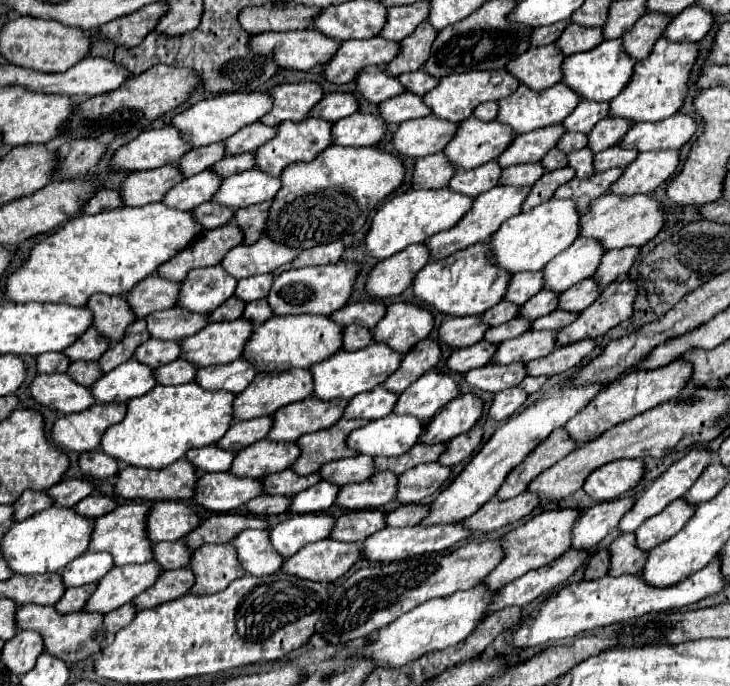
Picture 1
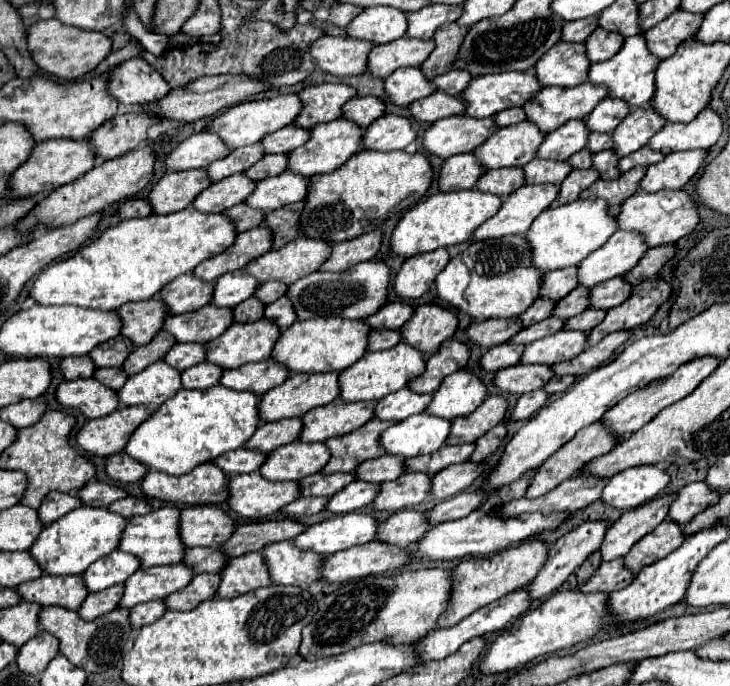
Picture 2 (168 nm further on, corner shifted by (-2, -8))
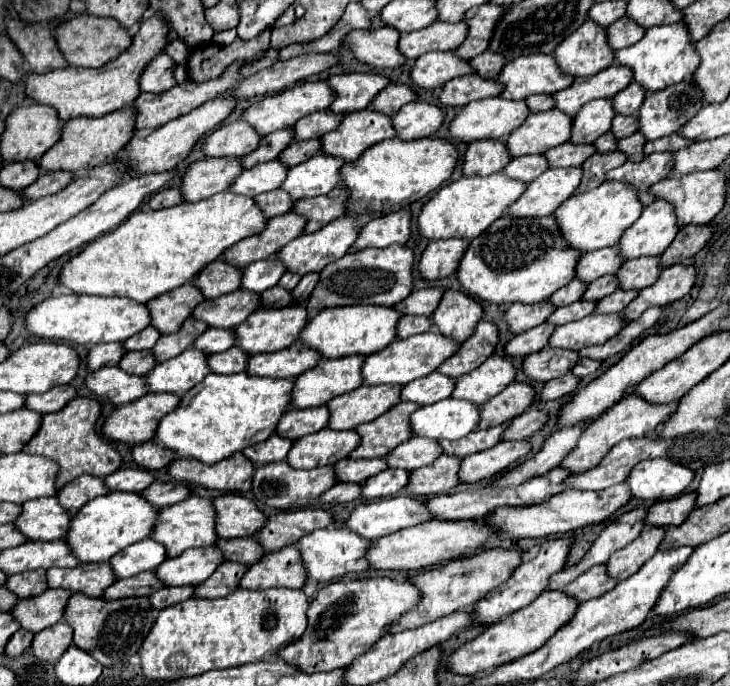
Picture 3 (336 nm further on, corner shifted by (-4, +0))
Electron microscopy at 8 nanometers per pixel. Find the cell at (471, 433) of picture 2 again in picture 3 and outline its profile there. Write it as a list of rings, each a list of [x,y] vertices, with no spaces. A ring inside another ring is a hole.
[[[512,382],[498,396],[488,400],[480,408],[482,420],[478,428],[486,430],[490,426],[514,420],[514,416],[520,416],[534,402],[534,396],[536,396],[536,390],[530,384]]]

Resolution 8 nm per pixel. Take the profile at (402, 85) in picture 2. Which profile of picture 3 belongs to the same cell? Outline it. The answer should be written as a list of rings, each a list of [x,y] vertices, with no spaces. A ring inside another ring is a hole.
[[[452,50],[428,52],[416,58],[412,66],[412,80],[418,88],[442,88],[452,78],[466,74],[474,74],[474,68],[470,68],[470,62],[458,58],[458,54],[454,54]]]

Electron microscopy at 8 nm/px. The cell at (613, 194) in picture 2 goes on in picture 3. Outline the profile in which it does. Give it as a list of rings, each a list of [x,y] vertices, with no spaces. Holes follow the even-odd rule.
[[[654,152],[648,154],[642,162],[624,164],[626,165],[624,180],[638,188],[638,196],[644,206],[656,200],[656,196],[650,196],[650,184],[656,184],[658,180],[666,178],[670,174],[670,164],[672,158],[668,156],[668,152]]]

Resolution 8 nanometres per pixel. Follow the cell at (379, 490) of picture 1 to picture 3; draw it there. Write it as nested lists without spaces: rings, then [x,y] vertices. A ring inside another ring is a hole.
[[[442,454],[436,462],[430,466],[422,466],[410,474],[408,490],[416,496],[438,496],[438,494],[448,494],[454,490],[460,480],[458,480],[458,460],[456,456],[446,456]]]

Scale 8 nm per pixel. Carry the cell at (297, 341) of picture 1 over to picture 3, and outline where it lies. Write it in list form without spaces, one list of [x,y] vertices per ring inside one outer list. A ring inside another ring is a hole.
[[[338,306],[324,308],[318,316],[308,320],[304,326],[300,340],[314,350],[318,350],[324,358],[342,358],[352,354],[374,354],[396,338],[396,324],[402,318],[400,312],[394,312],[390,306]]]

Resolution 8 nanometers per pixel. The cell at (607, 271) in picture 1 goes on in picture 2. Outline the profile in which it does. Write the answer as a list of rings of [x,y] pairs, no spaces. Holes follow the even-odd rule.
[[[656,246],[656,248],[650,248],[638,260],[638,264],[632,270],[628,270],[628,274],[624,274],[624,278],[630,284],[640,284],[644,280],[650,280],[650,278],[654,278],[660,272],[664,262],[670,260],[672,256],[674,256],[674,246]]]

